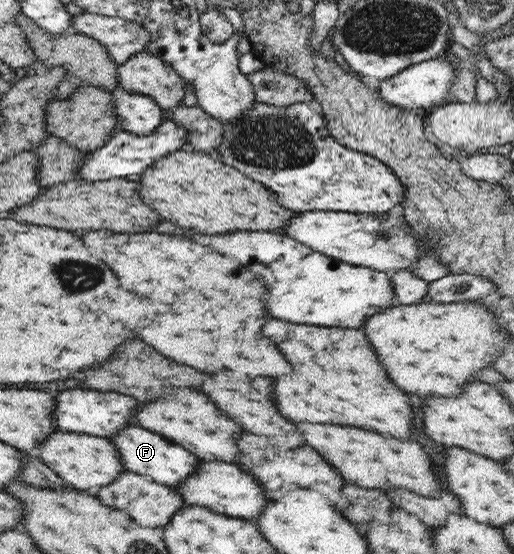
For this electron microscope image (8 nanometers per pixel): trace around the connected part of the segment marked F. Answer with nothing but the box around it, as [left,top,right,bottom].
[108,425,201,487]

